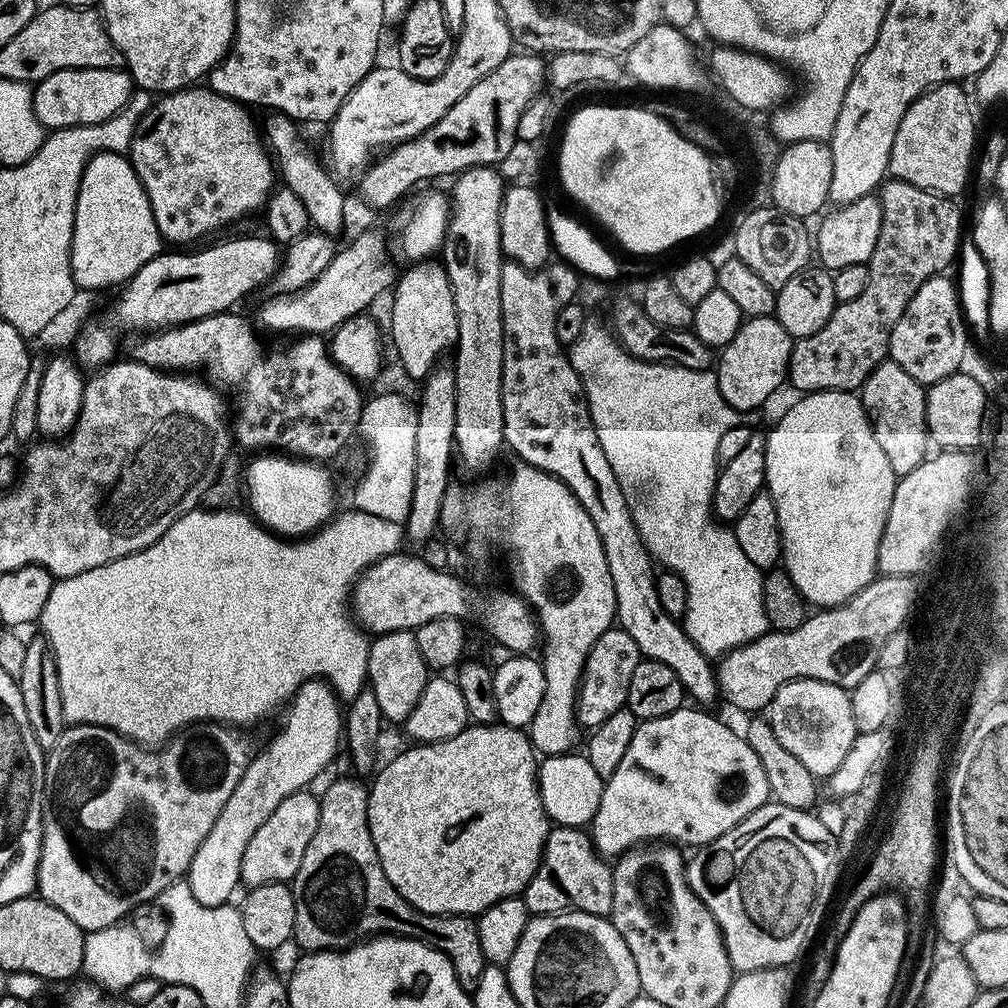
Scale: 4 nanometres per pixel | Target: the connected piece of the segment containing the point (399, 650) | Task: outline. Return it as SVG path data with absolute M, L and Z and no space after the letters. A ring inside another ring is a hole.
M411 631L381 632L369 643L367 683L381 706L385 721L403 722L414 710L430 679L429 673L420 672L420 668L422 669L422 661L418 642Z

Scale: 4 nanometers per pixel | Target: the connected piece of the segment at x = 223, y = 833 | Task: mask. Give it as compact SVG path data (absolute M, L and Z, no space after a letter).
M327 679L308 680L300 685L296 695L290 701L292 709L280 728L280 733L260 753L253 755L234 794L226 798L218 822L210 834L198 846L194 858L186 873L186 882L198 898L198 902L209 908L227 905L235 890L241 883L240 863L246 851L247 843L255 832L278 809L278 806L295 792L305 791L311 780L316 780L328 768L328 763L336 756L336 747L342 744L342 729L345 717L342 715L342 701L336 695L335 688Z

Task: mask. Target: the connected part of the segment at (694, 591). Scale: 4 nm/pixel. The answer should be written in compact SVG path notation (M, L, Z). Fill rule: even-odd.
M595 322L585 324L582 334L567 349L567 354L569 362L574 366L574 370L584 387L584 396L588 400L588 409L592 415L592 425L596 428L598 442L602 446L610 466L615 470L617 476L621 478L629 476L644 491L644 505L640 509L637 507L634 512L636 526L640 530L640 537L644 539L644 545L647 546L649 552L652 553L659 563L660 560L664 563L663 567L667 571L678 573L686 586L688 609L686 609L682 617L684 631L696 643L698 650L702 650L705 656L709 658L719 658L726 652L730 652L735 648L741 648L744 644L749 644L751 640L757 640L759 636L764 635L770 628L770 612L769 609L768 612L764 609L764 580L760 577L763 576L761 569L756 568L754 562L750 562L750 558L746 558L746 554L742 554L742 546L738 546L738 538L735 531L717 520L712 511L712 495L716 489L716 478L718 475L718 461L716 459L718 442L722 438L722 434L726 434L726 430L730 430L735 424L741 423L742 420L741 413L732 408L726 402L726 398L722 398L720 387L716 381L715 371L699 372L698 370L683 368L677 364L646 360L640 356L631 356L628 353L628 349L614 335L611 327L603 328L602 325L595 324Z

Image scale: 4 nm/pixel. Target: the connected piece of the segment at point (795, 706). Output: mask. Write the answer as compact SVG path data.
M791 680L778 690L770 705L770 723L778 742L817 778L827 778L842 766L854 746L858 729L849 689L821 680Z

